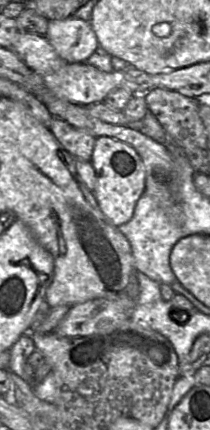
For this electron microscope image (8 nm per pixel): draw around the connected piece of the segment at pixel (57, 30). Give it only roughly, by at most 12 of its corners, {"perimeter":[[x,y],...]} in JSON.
{"perimeter":[[49,20],[45,37],[69,63],[86,63],[99,46],[90,22]]}

